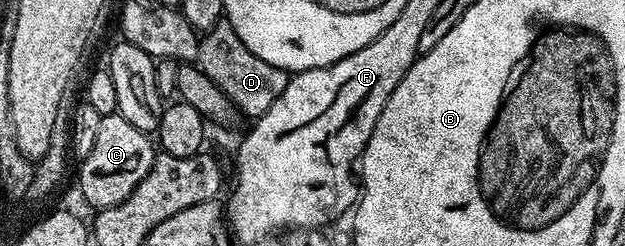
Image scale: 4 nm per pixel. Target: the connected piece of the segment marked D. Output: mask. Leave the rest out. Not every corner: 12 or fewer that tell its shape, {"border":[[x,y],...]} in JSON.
{"border":[[222,19],[199,38],[195,64],[249,119],[289,74],[258,59]]}

